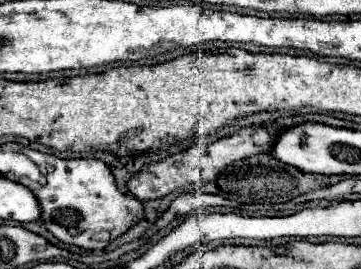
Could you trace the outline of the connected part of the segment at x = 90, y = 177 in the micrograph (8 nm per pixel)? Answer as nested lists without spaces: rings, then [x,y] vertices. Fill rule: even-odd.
[[[20,148],[20,152],[26,154],[48,180],[44,186],[40,186],[38,182],[32,182],[28,178],[22,178],[20,182],[36,194],[40,208],[42,208],[42,220],[44,220],[48,232],[52,232],[58,240],[62,240],[66,244],[74,244],[74,246],[80,246],[86,250],[102,250],[106,246],[106,242],[92,240],[92,236],[96,232],[106,230],[106,232],[110,232],[110,238],[116,240],[130,228],[128,212],[142,212],[142,208],[140,208],[142,202],[136,200],[134,196],[122,194],[118,190],[114,174],[102,160],[94,160],[94,158],[62,160],[52,154],[42,154],[42,152],[36,152],[30,148]],[[122,200],[124,200],[124,204],[128,202],[126,204],[128,210],[122,210]]]

